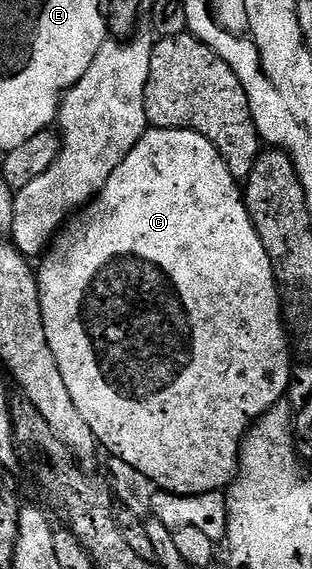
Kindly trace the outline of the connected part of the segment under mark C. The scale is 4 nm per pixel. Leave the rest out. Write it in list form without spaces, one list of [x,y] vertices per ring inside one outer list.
[[[149,127],[141,140],[134,146],[134,150],[130,150],[130,154],[126,154],[126,158],[120,163],[118,170],[114,170],[114,174],[110,174],[110,179],[106,182],[106,186],[102,186],[99,196],[91,204],[75,213],[65,223],[64,227],[56,233],[50,247],[43,253],[40,262],[40,268],[38,264],[38,283],[46,342],[50,342],[50,350],[54,350],[54,358],[58,358],[58,370],[62,370],[66,390],[70,390],[70,398],[74,398],[74,406],[78,406],[78,414],[82,414],[82,418],[86,418],[86,426],[90,426],[90,430],[95,434],[97,445],[103,451],[105,448],[109,452],[107,454],[109,457],[122,462],[130,462],[130,466],[134,466],[134,470],[142,470],[142,474],[146,474],[146,478],[150,478],[156,484],[157,489],[172,492],[174,495],[204,495],[210,494],[211,491],[227,489],[228,485],[236,478],[240,466],[240,445],[243,444],[248,429],[261,416],[265,416],[274,405],[285,399],[284,395],[288,392],[288,383],[292,380],[294,352],[290,347],[290,337],[284,323],[282,297],[280,288],[276,284],[276,275],[274,274],[274,266],[270,262],[270,254],[266,254],[266,246],[262,246],[262,238],[258,238],[258,230],[254,230],[254,222],[250,218],[248,207],[244,205],[244,193],[241,185],[234,178],[234,174],[230,174],[230,166],[226,166],[222,154],[218,154],[215,146],[206,138],[202,138],[202,134],[198,134],[194,130]]]

